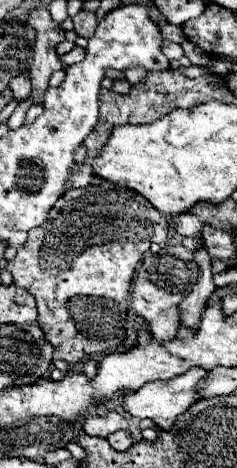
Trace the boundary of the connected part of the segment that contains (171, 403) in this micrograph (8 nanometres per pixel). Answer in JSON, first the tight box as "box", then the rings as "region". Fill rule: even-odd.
{"box":[124,369,208,429],"region":[[[188,369],[188,373],[182,373],[182,375],[176,375],[174,379],[168,379],[168,381],[152,381],[152,383],[146,383],[142,389],[138,391],[132,391],[124,397],[124,409],[134,415],[134,417],[140,417],[140,419],[152,419],[156,421],[156,425],[160,429],[170,429],[176,421],[176,417],[180,413],[184,413],[190,405],[194,405],[198,401],[196,397],[196,389],[200,385],[200,381],[204,381],[204,377],[208,375],[206,369]]]}

